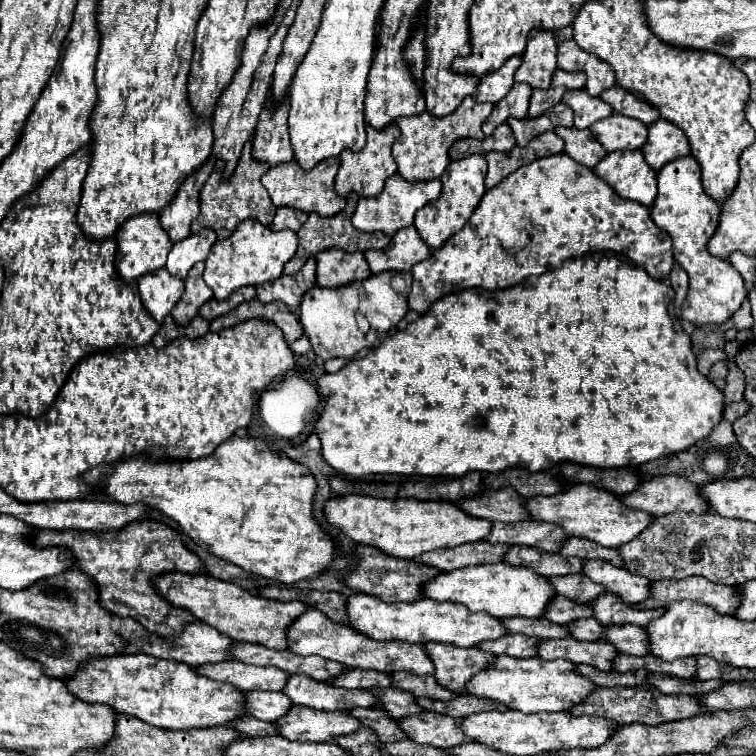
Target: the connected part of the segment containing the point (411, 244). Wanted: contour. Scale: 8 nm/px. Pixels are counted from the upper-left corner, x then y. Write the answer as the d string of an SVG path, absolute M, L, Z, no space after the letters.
M405 227L399 229L391 237L391 243L387 249L369 249L365 253L365 259L369 263L371 273L383 273L383 271L411 271L413 265L421 263L431 255L431 249L423 243L417 229Z

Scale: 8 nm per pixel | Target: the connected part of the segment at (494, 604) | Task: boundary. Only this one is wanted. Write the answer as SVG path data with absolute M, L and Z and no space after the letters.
M505 563L463 567L449 573L439 573L423 587L423 597L437 603L463 603L471 611L483 611L493 617L541 617L547 603L555 597L545 577L539 577L527 567L511 567Z

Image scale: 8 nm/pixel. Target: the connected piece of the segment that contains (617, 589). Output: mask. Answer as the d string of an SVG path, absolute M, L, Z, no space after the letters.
M585 561L583 575L605 587L605 591L623 597L627 603L639 603L649 597L651 583L645 577L627 573L625 567L615 567L607 561Z

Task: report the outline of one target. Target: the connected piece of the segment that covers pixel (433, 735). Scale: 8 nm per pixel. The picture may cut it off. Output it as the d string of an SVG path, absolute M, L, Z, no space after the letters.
M427 711L415 717L403 717L397 719L397 725L407 735L407 739L419 745L433 745L439 749L447 749L471 741L463 733L459 733L459 723L453 717L439 713Z

